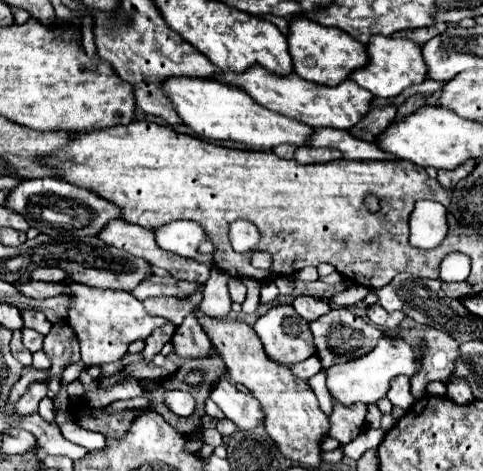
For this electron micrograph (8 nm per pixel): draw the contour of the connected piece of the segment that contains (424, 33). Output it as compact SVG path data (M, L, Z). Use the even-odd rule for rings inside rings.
M438 23L435 27L424 27L424 29L410 29L410 31L402 31L400 35L402 35L402 37L412 39L412 41L414 41L414 43L418 43L418 45L424 45L424 43L428 43L432 37L436 37L438 33L444 33L446 29L446 24Z

